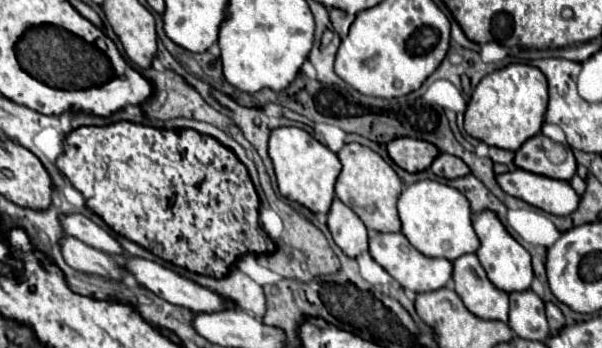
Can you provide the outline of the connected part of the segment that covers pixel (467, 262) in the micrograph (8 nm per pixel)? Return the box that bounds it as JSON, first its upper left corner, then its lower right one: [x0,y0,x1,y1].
[453,254,509,322]

